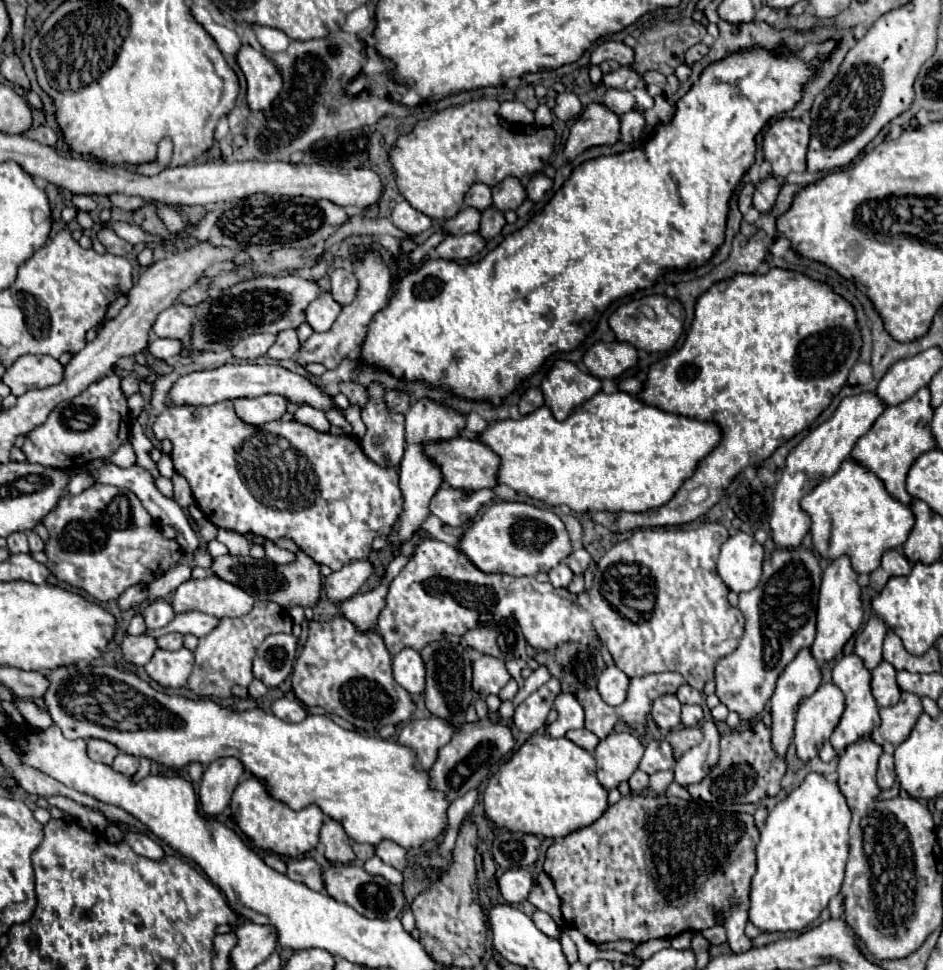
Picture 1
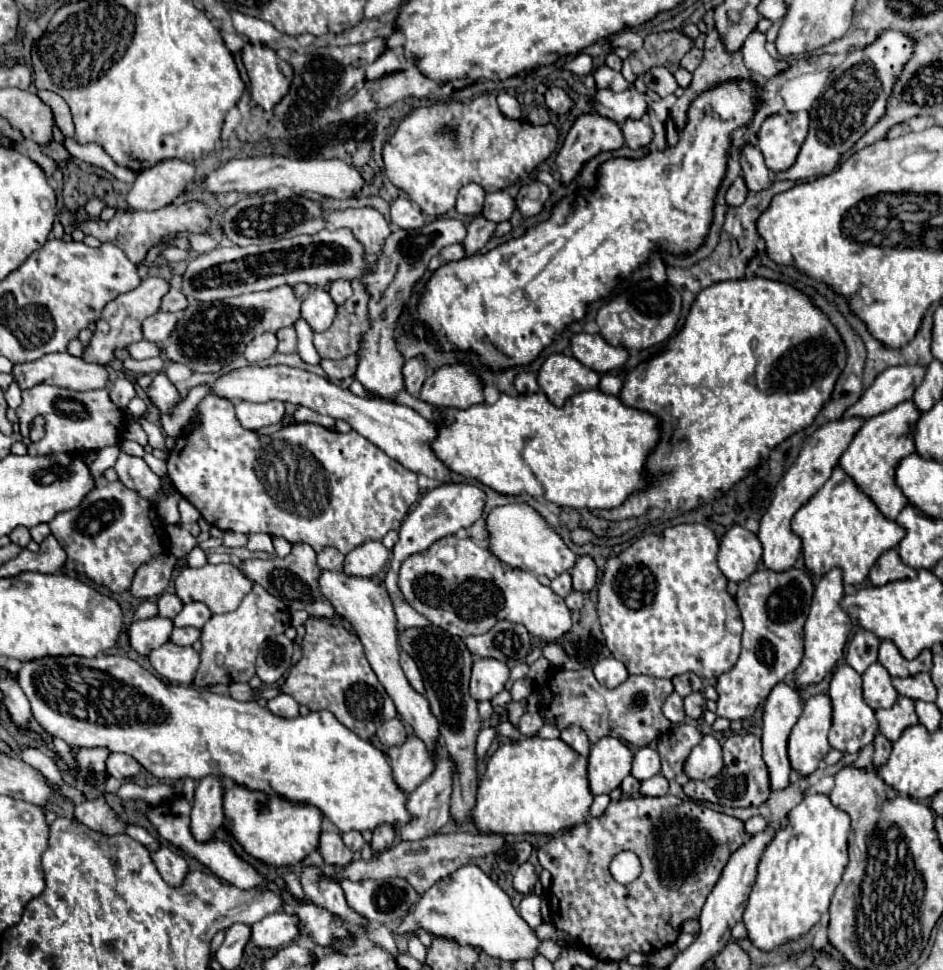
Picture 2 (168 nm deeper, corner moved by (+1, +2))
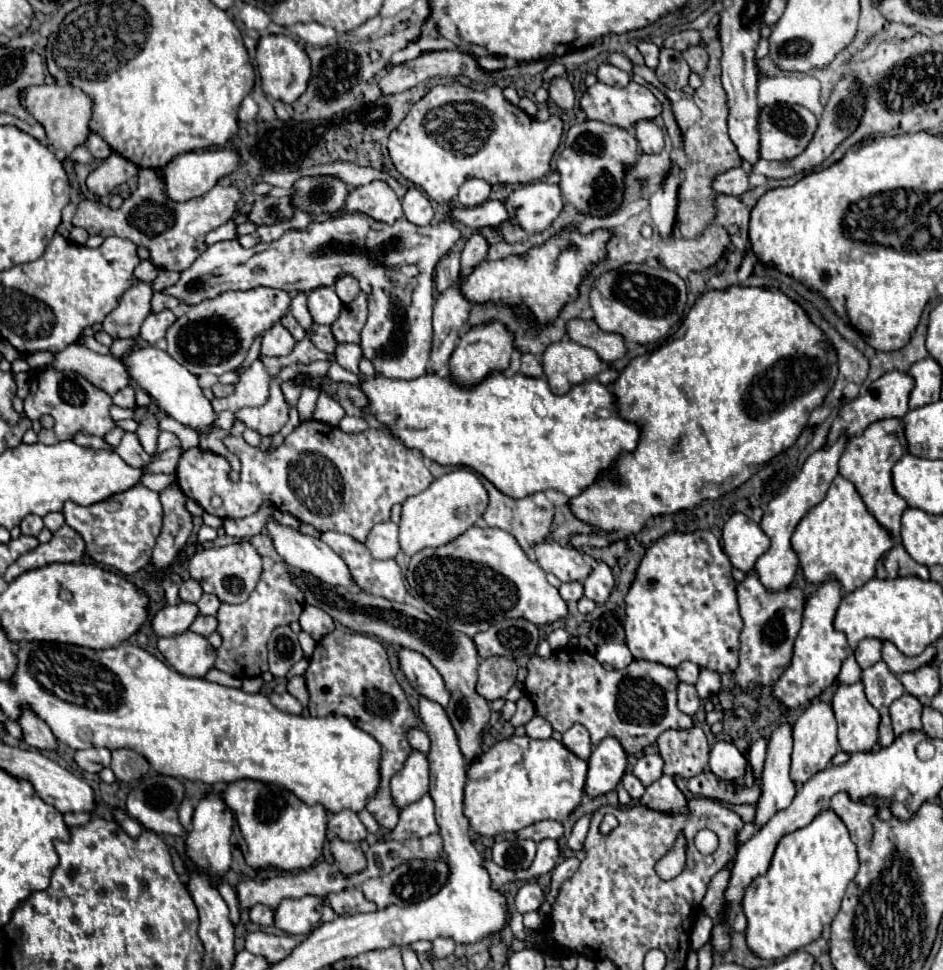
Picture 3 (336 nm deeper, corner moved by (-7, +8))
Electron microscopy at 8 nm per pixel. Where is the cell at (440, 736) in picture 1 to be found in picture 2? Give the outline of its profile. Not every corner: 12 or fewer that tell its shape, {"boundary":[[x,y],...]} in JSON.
{"boundary":[[417,736],[387,748],[393,780],[411,794],[437,764]]}

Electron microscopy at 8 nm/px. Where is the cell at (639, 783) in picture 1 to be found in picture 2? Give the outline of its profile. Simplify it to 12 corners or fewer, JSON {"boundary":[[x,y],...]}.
{"boundary":[[627,776],[619,788],[625,796],[639,796],[639,780]]}

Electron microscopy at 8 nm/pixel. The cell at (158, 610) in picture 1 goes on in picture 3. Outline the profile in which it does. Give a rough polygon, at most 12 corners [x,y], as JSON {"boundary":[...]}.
{"boundary":[[195,580],[183,582],[179,588],[181,602],[195,602],[203,590]]}

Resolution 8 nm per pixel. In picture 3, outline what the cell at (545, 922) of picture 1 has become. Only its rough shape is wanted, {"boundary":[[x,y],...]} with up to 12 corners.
{"boundary":[[527,882],[515,896],[515,908],[535,912],[543,904],[543,890]]}

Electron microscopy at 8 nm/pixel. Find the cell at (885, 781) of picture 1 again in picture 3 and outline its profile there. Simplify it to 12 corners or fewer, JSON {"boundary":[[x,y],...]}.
{"boundary":[[881,708],[879,744],[887,748],[895,734],[889,720],[889,710]]}

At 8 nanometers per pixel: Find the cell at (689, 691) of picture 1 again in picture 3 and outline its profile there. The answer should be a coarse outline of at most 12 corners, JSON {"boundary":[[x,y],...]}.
{"boundary":[[693,662],[675,668],[677,678],[685,684],[695,684],[701,668]]}

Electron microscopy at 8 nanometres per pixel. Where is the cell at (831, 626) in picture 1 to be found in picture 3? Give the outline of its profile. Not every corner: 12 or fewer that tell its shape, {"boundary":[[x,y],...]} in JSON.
{"boundary":[[841,584],[805,604],[791,666],[773,684],[787,708],[817,698],[849,654],[835,630]]}

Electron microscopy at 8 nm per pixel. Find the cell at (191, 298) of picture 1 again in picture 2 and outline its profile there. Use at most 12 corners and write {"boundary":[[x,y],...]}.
{"boundary":[[181,276],[169,280],[169,292],[159,310],[181,312],[187,298],[181,292]]}

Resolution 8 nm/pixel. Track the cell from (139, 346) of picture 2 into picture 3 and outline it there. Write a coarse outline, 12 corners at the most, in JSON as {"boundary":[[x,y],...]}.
{"boundary":[[133,338],[113,340],[111,354],[123,358],[137,348]]}

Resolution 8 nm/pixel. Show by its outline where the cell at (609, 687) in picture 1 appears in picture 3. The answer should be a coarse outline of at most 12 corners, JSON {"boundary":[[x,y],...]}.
{"boundary":[[603,644],[595,654],[607,670],[623,670],[633,662],[625,644]]}

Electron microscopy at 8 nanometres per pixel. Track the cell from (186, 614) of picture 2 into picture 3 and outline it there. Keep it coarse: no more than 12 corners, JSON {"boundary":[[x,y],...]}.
{"boundary":[[213,594],[197,602],[199,614],[215,616],[221,602]]}

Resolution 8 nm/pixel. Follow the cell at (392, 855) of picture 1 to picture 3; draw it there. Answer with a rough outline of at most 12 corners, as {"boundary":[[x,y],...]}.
{"boundary":[[337,626],[317,642],[309,712],[347,716],[381,744],[367,810],[393,830],[389,780],[417,716],[369,634]]}

